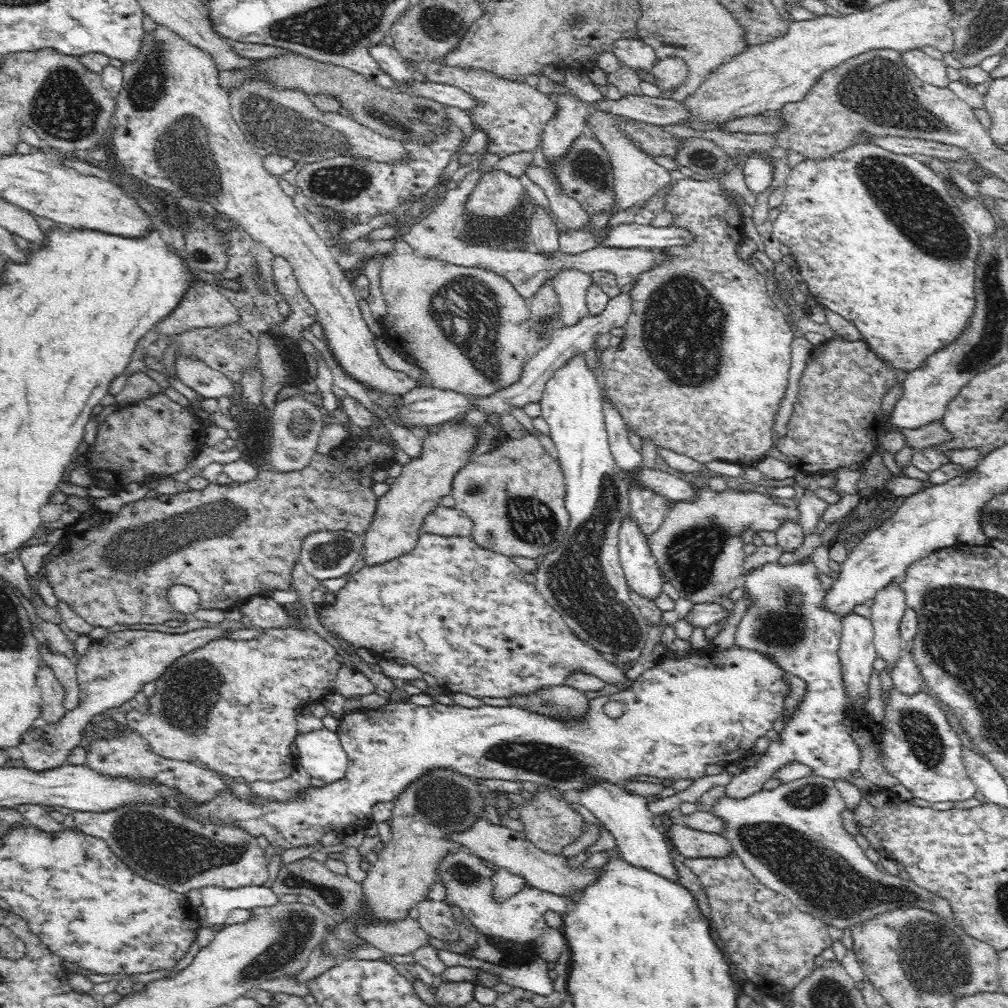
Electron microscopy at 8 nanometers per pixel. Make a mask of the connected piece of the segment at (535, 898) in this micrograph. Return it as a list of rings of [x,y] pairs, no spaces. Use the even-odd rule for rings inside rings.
[[[466,850],[446,855],[440,861],[437,870],[438,878],[446,888],[446,903],[461,918],[484,934],[498,934],[507,939],[515,939],[516,942],[532,942],[542,936],[542,930],[547,926],[544,914],[548,910],[564,915],[578,900],[574,897],[561,897],[528,885],[518,894],[508,894],[506,898],[496,901],[492,895],[492,874],[494,869],[490,869],[482,863],[480,857]]]

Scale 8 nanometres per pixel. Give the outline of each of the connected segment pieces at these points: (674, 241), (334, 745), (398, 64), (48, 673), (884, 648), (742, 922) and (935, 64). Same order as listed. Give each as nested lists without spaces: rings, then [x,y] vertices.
[[[624,222],[608,230],[601,246],[610,248],[654,248],[664,249],[684,246],[694,240],[694,234],[687,227],[682,227],[677,222]]]
[[[328,729],[300,733],[294,742],[298,748],[298,763],[317,782],[339,779],[348,759],[337,734]]]
[[[379,44],[371,47],[369,53],[375,58],[380,68],[389,74],[395,82],[408,85],[414,81],[412,70],[408,68],[406,59],[398,53],[396,48]]]
[[[44,665],[39,670],[40,674],[37,674],[37,676],[38,686],[42,690],[42,706],[39,706],[41,716],[48,723],[55,723],[62,720],[64,714],[66,714],[64,688],[48,665]]]
[[[889,584],[878,590],[874,596],[871,611],[874,632],[874,647],[878,650],[878,657],[888,664],[895,664],[901,656],[902,650],[907,648],[906,642],[900,637],[900,624],[908,604],[903,600],[903,592]]]
[[[734,851],[730,856],[724,856],[724,858],[685,857],[684,863],[686,863],[688,870],[698,875],[702,887],[706,889],[706,895],[708,895],[707,911],[711,915],[711,921],[714,923],[719,937],[724,940],[724,944],[728,948],[732,964],[738,968],[736,978],[740,982],[752,982],[743,983],[742,988],[744,993],[752,997],[758,1004],[763,1005],[764,995],[781,1000],[785,993],[789,993],[796,984],[799,984],[800,980],[810,976],[813,970],[818,967],[814,963],[815,958],[820,956],[826,948],[832,946],[833,940],[828,933],[827,924],[822,919],[802,912],[784,895],[778,894],[762,884],[746,868],[742,859]]]
[[[918,49],[901,54],[904,65],[910,69],[917,78],[933,86],[948,87],[946,66],[938,59],[934,59]]]

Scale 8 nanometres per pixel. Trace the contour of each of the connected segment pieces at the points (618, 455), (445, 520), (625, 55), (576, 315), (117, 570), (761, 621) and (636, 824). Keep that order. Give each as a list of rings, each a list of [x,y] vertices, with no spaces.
[[[605,403],[603,413],[604,427],[606,427],[606,435],[608,435],[608,447],[614,455],[617,471],[624,471],[624,473],[637,471],[643,466],[642,456],[628,439],[629,430],[624,417],[620,415],[620,411],[612,403]]]
[[[437,507],[427,517],[422,533],[438,535],[459,535],[470,539],[473,522],[456,508]]]
[[[638,38],[614,41],[612,52],[621,64],[640,72],[652,69],[658,62],[655,51]]]
[[[560,268],[558,274],[550,282],[556,297],[558,297],[558,314],[556,314],[556,318],[562,320],[563,326],[572,326],[589,314],[584,303],[584,292],[591,286],[590,282],[593,282],[590,275],[573,268]]]
[[[380,426],[378,430],[368,432],[370,438],[360,438],[354,442],[348,442],[344,448],[330,452],[330,456],[322,456],[322,454],[314,452],[309,462],[303,468],[292,471],[268,472],[262,470],[258,477],[250,483],[236,483],[232,482],[230,485],[212,484],[200,491],[188,492],[173,492],[168,495],[160,495],[157,498],[148,498],[144,501],[137,501],[133,504],[128,504],[118,514],[101,513],[95,515],[93,518],[80,518],[74,525],[71,526],[71,533],[68,538],[64,538],[64,550],[60,550],[60,556],[53,558],[48,556],[44,564],[44,572],[54,587],[55,596],[62,601],[70,603],[72,610],[76,611],[81,618],[84,618],[92,627],[112,627],[114,625],[128,625],[135,624],[165,624],[170,620],[183,621],[189,616],[185,616],[179,610],[176,610],[168,601],[168,588],[181,584],[182,586],[189,586],[193,588],[198,595],[200,595],[200,608],[204,610],[227,610],[230,607],[240,606],[244,600],[252,596],[270,596],[274,589],[291,589],[290,580],[291,572],[295,563],[299,560],[300,550],[302,547],[303,538],[306,535],[317,531],[338,531],[350,530],[356,534],[364,534],[369,530],[371,523],[374,521],[375,513],[379,498],[373,493],[373,480],[371,474],[377,469],[382,468],[386,464],[386,460],[393,461],[394,452],[390,450],[392,438],[388,436],[388,432],[384,430],[384,426]]]
[[[812,562],[807,564],[795,563],[782,565],[777,563],[767,563],[750,570],[742,578],[746,594],[752,597],[751,603],[746,609],[744,618],[740,620],[740,625],[735,633],[735,644],[746,650],[764,651],[770,655],[776,654],[778,665],[782,666],[787,674],[804,679],[806,683],[806,694],[798,708],[792,716],[786,719],[785,726],[779,734],[777,741],[771,741],[767,751],[758,758],[755,766],[745,768],[737,774],[726,786],[725,796],[735,799],[742,799],[758,791],[762,786],[774,781],[774,772],[782,769],[789,763],[800,763],[808,766],[816,776],[838,780],[850,780],[853,782],[852,772],[856,772],[861,764],[861,750],[858,743],[852,739],[850,731],[846,728],[846,720],[850,716],[865,718],[866,710],[864,703],[854,705],[846,697],[844,691],[844,679],[842,679],[842,668],[840,668],[840,658],[838,658],[838,638],[842,634],[842,624],[844,616],[826,613],[825,610],[816,608],[819,599],[820,588],[817,588],[816,578],[822,576],[820,570]]]
[[[691,778],[675,779],[671,787],[665,787],[658,795],[648,797],[628,792],[617,783],[599,782],[579,791],[579,803],[590,810],[598,820],[601,820],[604,823],[603,826],[614,836],[617,855],[634,866],[652,871],[668,880],[676,881],[679,876],[673,863],[669,843],[662,835],[662,831],[656,829],[654,821],[659,816],[654,818],[655,814],[648,809],[648,803],[685,791],[694,781],[695,779]]]

